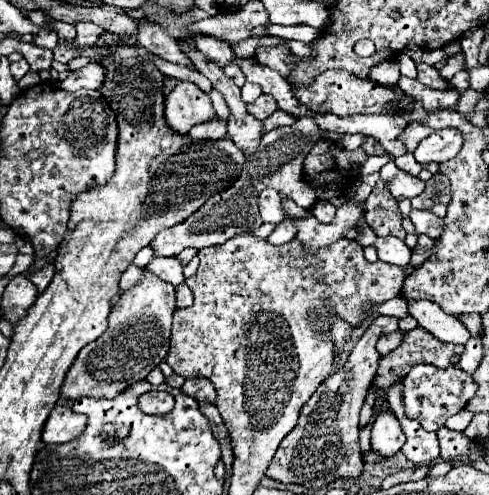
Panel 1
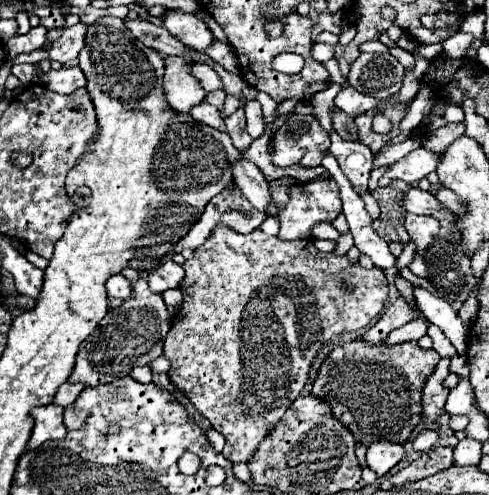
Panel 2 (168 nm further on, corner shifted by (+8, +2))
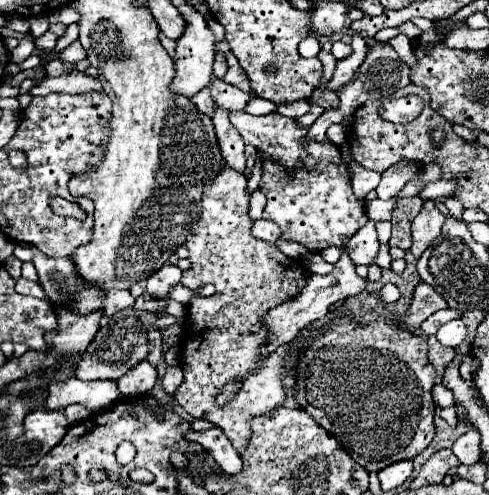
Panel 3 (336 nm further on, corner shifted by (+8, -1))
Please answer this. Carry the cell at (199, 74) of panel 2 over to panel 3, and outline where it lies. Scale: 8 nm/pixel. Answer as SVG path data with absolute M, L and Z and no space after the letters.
M214 78L210 82L210 96L216 102L216 106L224 108L224 110L244 110L246 102L248 102L248 94L238 90L236 86Z

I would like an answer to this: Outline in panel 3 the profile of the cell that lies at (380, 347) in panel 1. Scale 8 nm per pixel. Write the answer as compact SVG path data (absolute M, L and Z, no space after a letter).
M450 308L440 310L440 312L434 312L430 318L426 318L426 320L422 322L420 330L422 330L426 336L436 334L436 332L438 332L438 328L440 328L442 324L446 324L448 320L454 320L454 318L460 318L460 314L458 314L456 310L450 310Z

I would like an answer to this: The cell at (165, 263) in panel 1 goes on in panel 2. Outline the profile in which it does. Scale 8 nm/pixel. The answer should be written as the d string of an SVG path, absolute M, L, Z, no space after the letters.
M166 259L160 269L152 271L152 275L148 277L148 287L154 291L154 293L164 293L168 289L176 289L180 285L184 277L184 269L180 265L176 265L172 259Z

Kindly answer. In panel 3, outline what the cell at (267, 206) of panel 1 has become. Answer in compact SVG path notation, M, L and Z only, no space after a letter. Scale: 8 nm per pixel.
M216 108L214 116L212 116L214 128L216 128L216 136L218 136L218 144L222 150L224 160L228 162L228 166L240 174L246 176L246 158L244 158L244 140L242 136L236 132L236 128L232 128L230 120L228 120L228 112L222 108Z

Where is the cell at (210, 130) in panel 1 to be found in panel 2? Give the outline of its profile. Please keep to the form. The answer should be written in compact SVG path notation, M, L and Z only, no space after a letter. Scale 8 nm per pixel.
M204 99L200 105L192 107L190 113L192 113L192 117L194 117L196 121L206 123L206 125L210 125L210 127L220 129L220 127L224 125L224 119L222 119L222 115L218 113L218 109L216 109L214 105L210 105L206 99Z

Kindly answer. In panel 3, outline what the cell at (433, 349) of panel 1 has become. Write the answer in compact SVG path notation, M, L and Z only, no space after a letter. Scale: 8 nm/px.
M336 316L336 324L316 334L316 340L298 362L296 400L358 464L368 472L378 472L392 462L414 458L430 444L434 436L434 402L430 396L434 380L436 368L428 362L428 346L422 336L398 324L390 324L384 316L376 318L372 324L354 324Z

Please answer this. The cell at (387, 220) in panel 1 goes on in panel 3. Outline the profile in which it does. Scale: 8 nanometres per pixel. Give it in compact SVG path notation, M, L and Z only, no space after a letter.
M410 196L410 198L398 198L394 210L392 210L392 236L388 246L398 246L404 250L410 250L412 238L410 238L410 224L414 216L420 212L424 200L420 196Z

